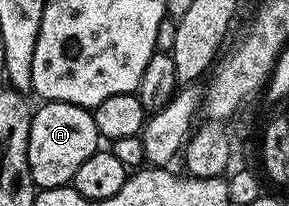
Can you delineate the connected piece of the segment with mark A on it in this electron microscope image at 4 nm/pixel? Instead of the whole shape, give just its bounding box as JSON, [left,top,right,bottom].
[28,102,102,190]

